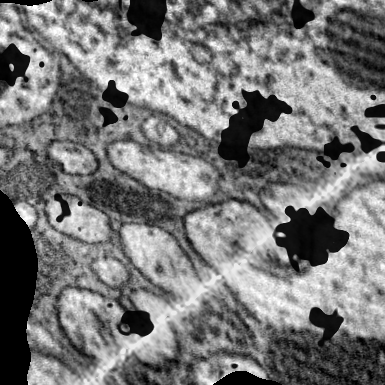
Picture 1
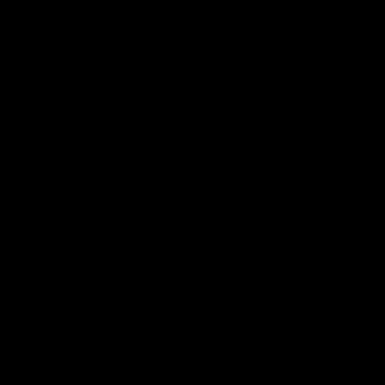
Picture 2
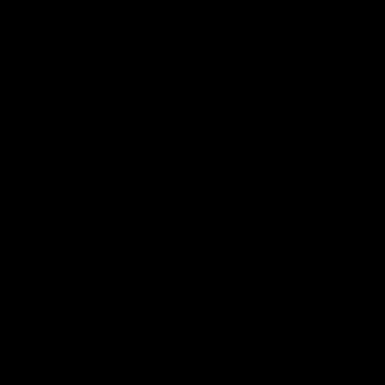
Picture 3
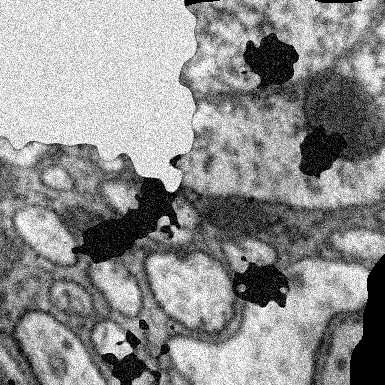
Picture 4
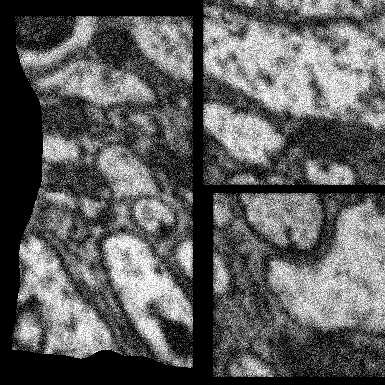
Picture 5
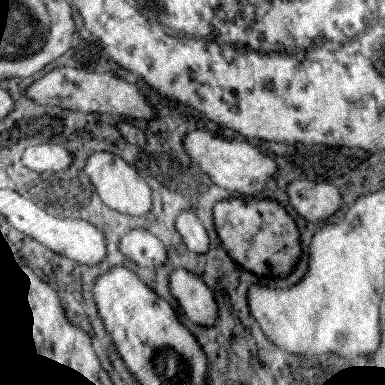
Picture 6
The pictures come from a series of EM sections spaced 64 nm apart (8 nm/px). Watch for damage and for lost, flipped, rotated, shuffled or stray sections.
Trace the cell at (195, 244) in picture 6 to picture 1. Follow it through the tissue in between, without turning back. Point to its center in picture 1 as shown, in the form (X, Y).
(159, 256)

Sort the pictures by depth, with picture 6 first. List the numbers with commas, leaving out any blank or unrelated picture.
6, 5, 4, 1

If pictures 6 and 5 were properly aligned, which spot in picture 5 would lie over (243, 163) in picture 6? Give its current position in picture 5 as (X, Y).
(264, 137)

